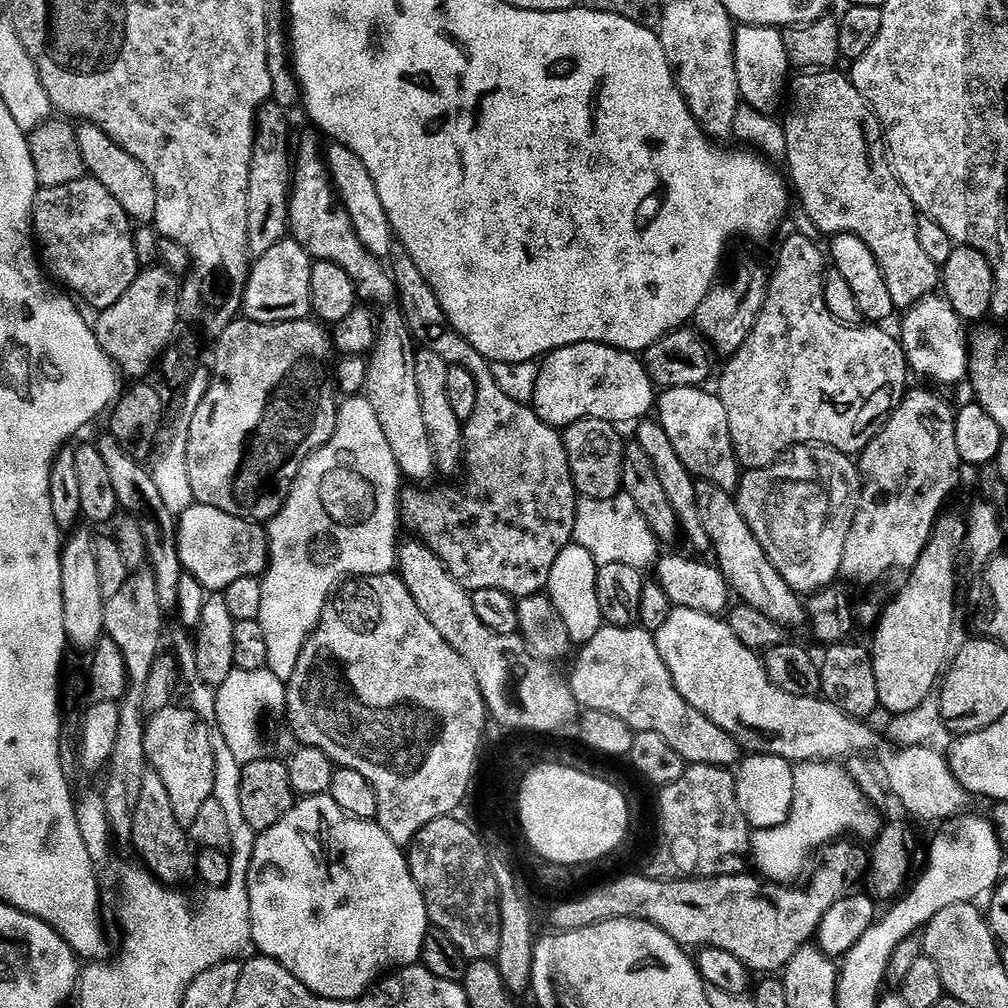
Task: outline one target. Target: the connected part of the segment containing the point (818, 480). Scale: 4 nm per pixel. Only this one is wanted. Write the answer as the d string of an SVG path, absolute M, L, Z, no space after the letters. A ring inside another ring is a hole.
M806 444L791 449L768 468L745 471L734 495L738 510L742 510L742 518L746 518L746 526L750 526L750 530L754 530L754 538L762 542L762 550L766 550L766 558L770 558L774 570L786 578L793 592L816 594L827 589L831 585L828 583L840 575L842 550L846 546L846 534L850 534L850 526L856 517L856 507L860 504L861 487L860 469L851 455L833 448Z

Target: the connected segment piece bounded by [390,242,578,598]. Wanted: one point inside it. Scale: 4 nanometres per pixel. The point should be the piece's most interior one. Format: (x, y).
(503, 529)

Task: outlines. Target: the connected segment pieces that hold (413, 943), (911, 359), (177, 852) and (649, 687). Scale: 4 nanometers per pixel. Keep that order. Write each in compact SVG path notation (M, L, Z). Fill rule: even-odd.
M309 796L293 803L291 810L270 830L259 833L255 837L256 845L252 848L252 861L247 861L248 893L250 894L250 918L252 919L252 944L260 947L265 957L276 960L302 986L306 986L315 996L327 1000L359 1000L369 991L368 988L376 979L379 981L385 974L415 965L424 955L424 939L430 931L430 921L426 902L414 882L408 869L408 857L402 851L401 845L395 844L382 830L380 825L370 820L353 820L343 812L332 800L331 796Z
M936 294L927 296L926 299L920 300L919 303L914 305L913 308L905 316L908 317L905 318L904 325L901 326L900 332L898 331L898 339L900 343L904 345L904 352L908 356L908 367L913 373L918 372L922 376L929 376L930 379L938 380L942 384L956 384L959 382L960 379L963 378L963 376L965 379L965 377L969 375L968 361L970 359L970 344L969 341L966 339L966 332L964 336L965 325L962 323L959 314L957 314L956 311L954 311L952 307L950 307L947 302L947 299L941 298L939 295Z
M149 770L146 778L142 778L142 791L138 798L138 806L134 810L130 839L140 855L139 863L160 879L161 883L180 886L183 885L183 880L193 879L196 858L189 833L178 822L178 818L174 818L170 794L166 791L162 778L154 770Z
M601 626L598 634L579 649L572 668L572 693L581 709L622 718L633 733L662 734L689 764L731 769L742 760L741 745L726 730L706 718L674 686L674 678L658 654L655 635L642 627Z

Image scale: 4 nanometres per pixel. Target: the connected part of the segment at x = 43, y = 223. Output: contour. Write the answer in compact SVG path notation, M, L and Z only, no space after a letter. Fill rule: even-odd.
M85 178L66 186L40 188L32 207L32 230L38 259L45 273L69 293L84 298L90 306L101 310L114 306L114 302L118 302L118 298L134 286L142 271L136 253L134 225L128 219L126 210L122 210L122 206L118 206L118 201L111 196L110 190L97 180Z

